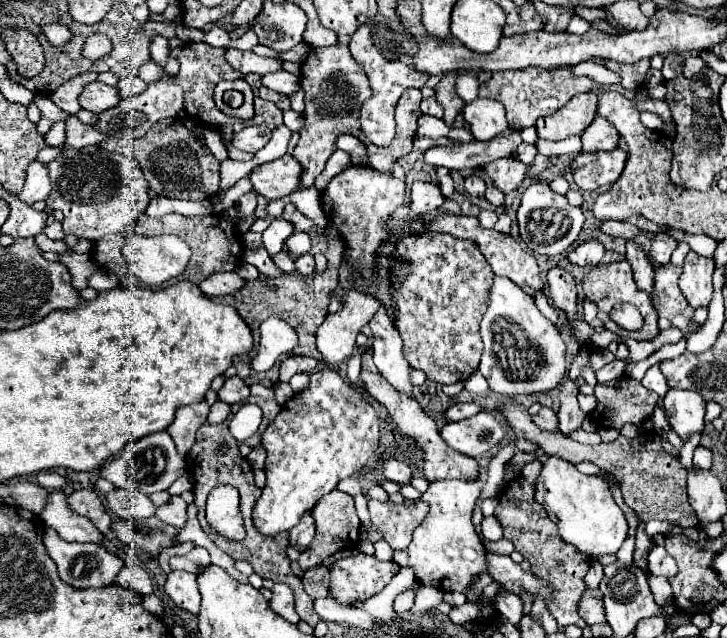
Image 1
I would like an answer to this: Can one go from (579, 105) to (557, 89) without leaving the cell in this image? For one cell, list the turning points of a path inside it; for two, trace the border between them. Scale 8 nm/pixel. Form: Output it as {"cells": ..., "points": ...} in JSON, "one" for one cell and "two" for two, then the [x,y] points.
{"cells":"two","points":[[535,126],[536,122],[538,121],[538,118],[554,115],[558,110],[561,110],[574,96],[576,96],[576,94],[581,94],[590,91]]}

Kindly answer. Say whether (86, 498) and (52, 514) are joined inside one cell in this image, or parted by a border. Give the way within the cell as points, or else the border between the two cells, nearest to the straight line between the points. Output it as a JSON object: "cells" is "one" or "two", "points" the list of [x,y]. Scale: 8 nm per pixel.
{"cells":"two","points":[[67,494],[66,502],[70,510],[89,518],[93,525],[104,535]]}

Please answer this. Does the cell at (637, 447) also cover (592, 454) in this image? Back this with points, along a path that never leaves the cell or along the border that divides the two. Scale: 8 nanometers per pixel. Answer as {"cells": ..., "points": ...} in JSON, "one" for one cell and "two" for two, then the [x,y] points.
{"cells":"one","points":[[614,456]]}

